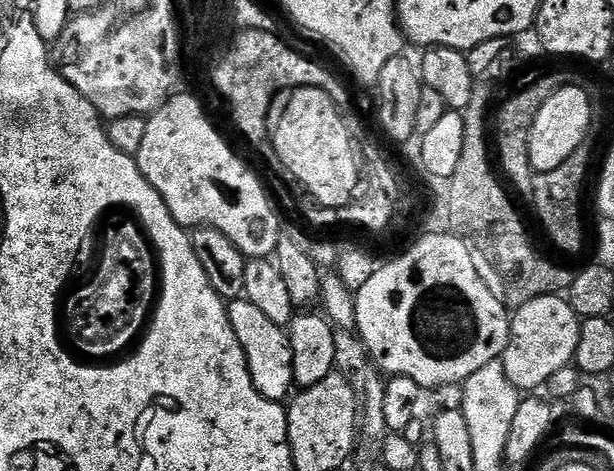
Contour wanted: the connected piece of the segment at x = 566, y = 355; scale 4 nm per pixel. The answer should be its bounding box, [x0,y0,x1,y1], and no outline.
[502,295,581,391]

